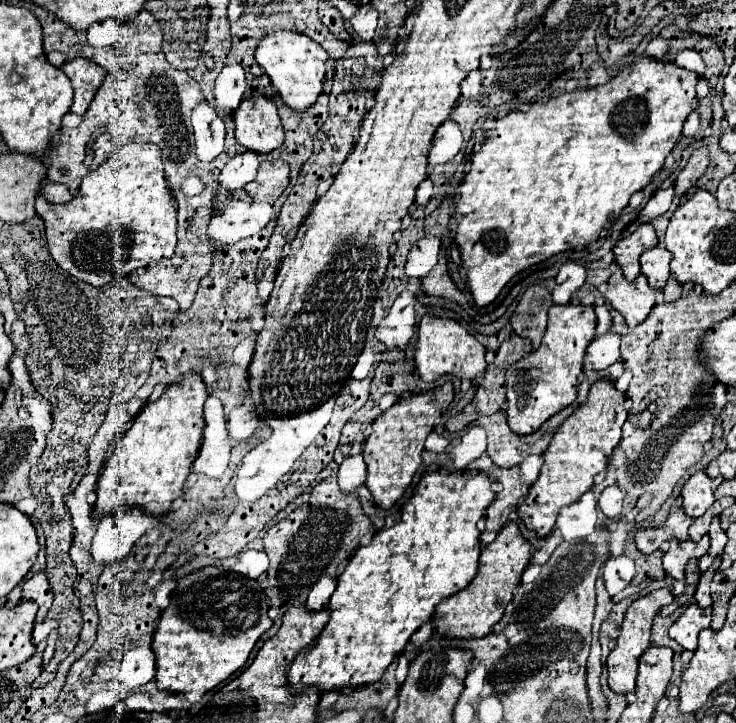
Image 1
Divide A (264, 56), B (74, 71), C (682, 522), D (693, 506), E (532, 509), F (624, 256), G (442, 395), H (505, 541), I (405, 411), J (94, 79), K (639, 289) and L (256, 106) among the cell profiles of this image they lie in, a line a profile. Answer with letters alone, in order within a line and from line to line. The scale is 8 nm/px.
A
B J
C
D
E
F
G I
H
K
L

